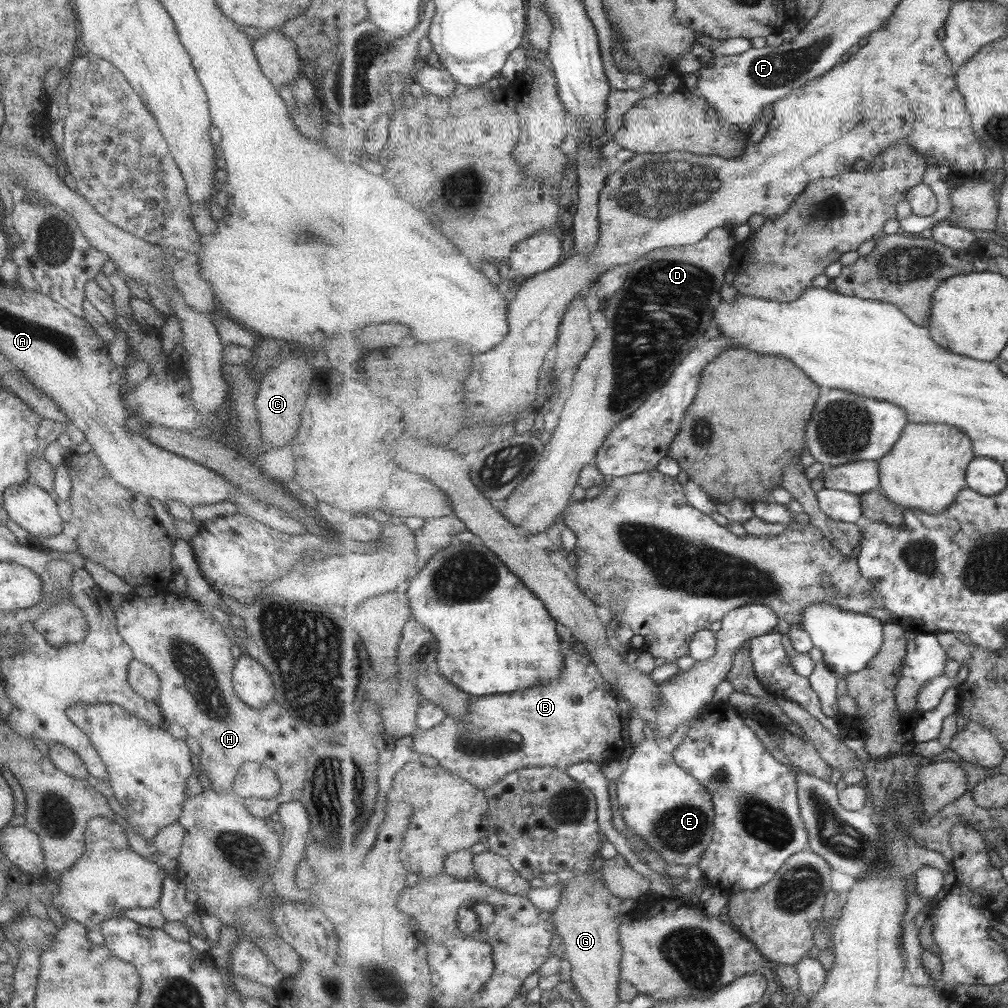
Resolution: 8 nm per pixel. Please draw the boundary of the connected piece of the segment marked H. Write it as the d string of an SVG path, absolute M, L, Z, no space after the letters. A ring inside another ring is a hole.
M159 592L151 597L141 597L131 594L124 598L114 613L116 628L123 642L131 650L132 658L146 664L155 672L160 680L158 708L164 723L175 723L185 728L189 736L193 736L199 744L199 769L207 781L206 784L218 795L226 796L232 790L232 783L237 770L245 762L253 762L269 768L280 785L279 793L271 799L245 799L247 813L255 818L269 818L278 810L283 802L297 801L301 797L306 759L317 745L318 739L298 719L293 718L287 710L277 703L265 705L261 709L253 709L244 705L235 696L232 687L232 668L235 660L230 651L232 643L221 626L205 606L189 601L181 595L176 595L174 602L165 601L165 592Z

